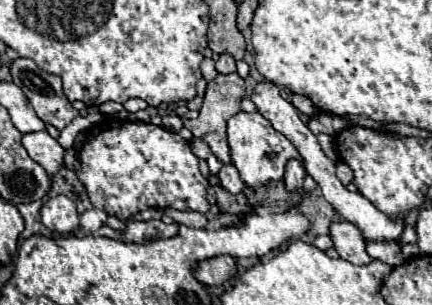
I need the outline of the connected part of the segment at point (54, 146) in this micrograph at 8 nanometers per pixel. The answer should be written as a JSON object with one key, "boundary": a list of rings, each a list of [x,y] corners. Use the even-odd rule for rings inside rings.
{"boundary":[[[46,130],[24,134],[22,144],[28,150],[28,156],[36,160],[50,176],[54,176],[62,168],[64,148]]]}

